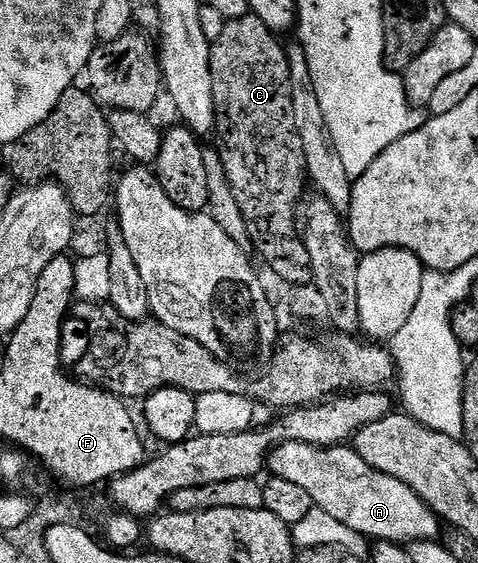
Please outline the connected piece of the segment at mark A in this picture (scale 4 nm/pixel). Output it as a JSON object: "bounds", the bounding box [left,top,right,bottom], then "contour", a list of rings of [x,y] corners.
{"bounds":[266,442,442,544],"contour":[[[283,442],[268,455],[266,466],[269,471],[272,469],[271,473],[275,477],[290,480],[306,488],[306,492],[310,492],[315,509],[330,512],[334,520],[346,524],[346,528],[354,528],[354,532],[358,532],[366,539],[376,542],[411,544],[431,542],[441,537],[439,535],[440,526],[442,527],[441,519],[437,518],[433,510],[418,496],[418,492],[414,492],[414,488],[402,484],[402,480],[394,480],[394,476],[386,476],[370,468],[370,464],[366,464],[366,460],[362,460],[362,456],[347,445],[321,448],[301,442]]]}

